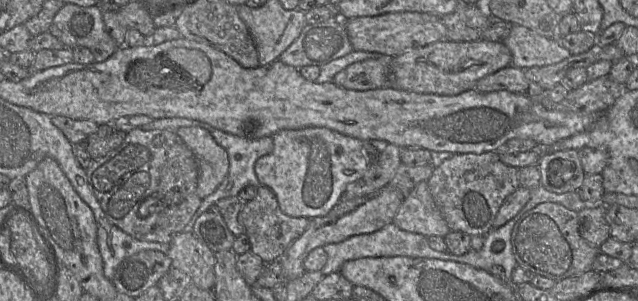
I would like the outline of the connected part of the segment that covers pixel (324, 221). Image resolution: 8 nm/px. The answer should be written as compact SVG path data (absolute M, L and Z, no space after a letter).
M391 184L364 197L344 199L343 195L341 201L328 214L310 219L304 233L281 255L278 261L283 267L286 279L296 279L304 274L304 260L313 249L338 243L355 235L372 233L391 224L403 199L401 191Z

